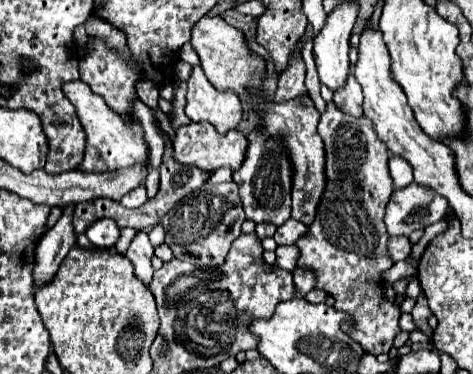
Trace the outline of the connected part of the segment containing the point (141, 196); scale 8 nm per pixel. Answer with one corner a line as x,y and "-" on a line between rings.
139,186
135,190
131,190
127,196
121,198
121,204
125,208
139,208
141,204
147,202
147,192
145,192
145,186

